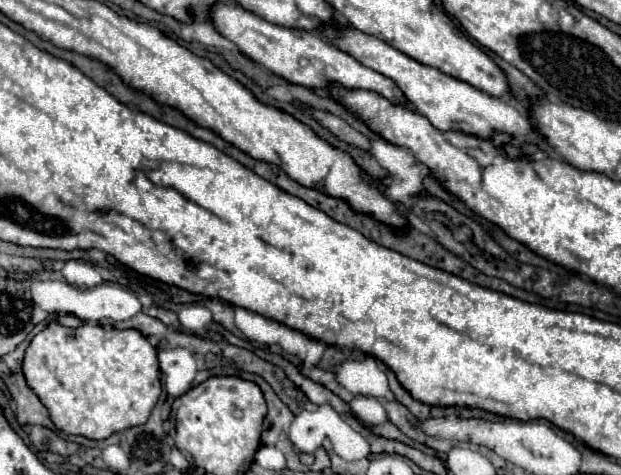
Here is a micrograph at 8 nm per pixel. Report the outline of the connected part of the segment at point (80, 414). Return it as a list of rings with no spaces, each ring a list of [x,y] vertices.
[[[52,320],[28,344],[22,370],[28,380],[28,386],[40,396],[40,400],[48,408],[56,428],[66,434],[86,436],[90,440],[102,440],[114,432],[126,430],[136,424],[144,424],[162,392],[156,348],[138,330],[118,330],[110,326],[108,332],[104,326],[92,324],[68,328]]]

